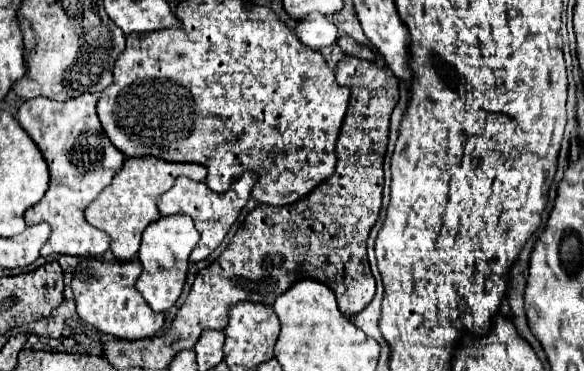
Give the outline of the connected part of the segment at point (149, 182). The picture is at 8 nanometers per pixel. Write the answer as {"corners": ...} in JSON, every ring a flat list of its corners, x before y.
{"corners":[[153,156,127,158,121,172,115,174,113,182,87,206,87,222,111,236,111,252,117,260,131,260,137,256,143,230,151,222,161,218,161,212,157,212,157,200,175,184,179,176,203,182,207,176,207,168,203,168,201,164,171,164,155,160]]}

